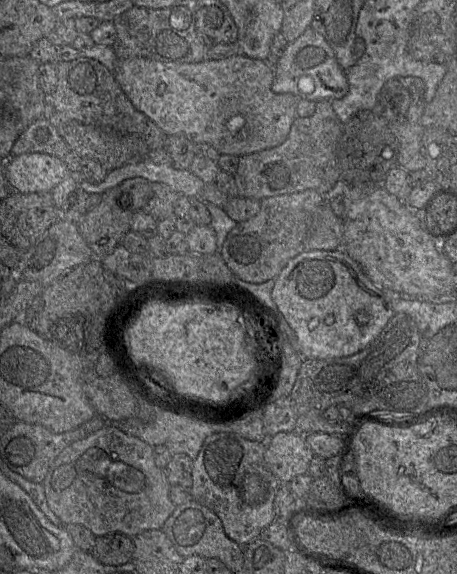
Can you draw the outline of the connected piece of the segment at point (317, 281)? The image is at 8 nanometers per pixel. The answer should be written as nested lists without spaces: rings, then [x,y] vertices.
[[[343,249],[303,251],[290,259],[275,278],[271,296],[278,311],[294,331],[301,355],[309,359],[347,357],[363,350],[380,335],[395,314],[391,301]]]

